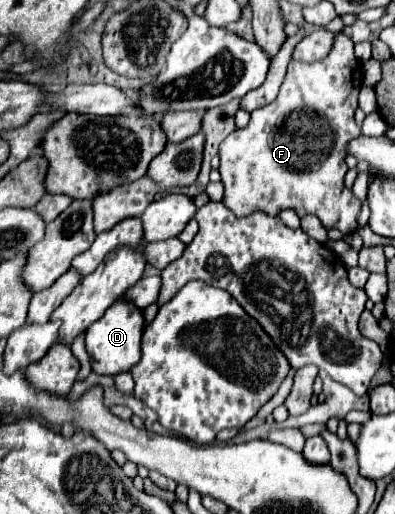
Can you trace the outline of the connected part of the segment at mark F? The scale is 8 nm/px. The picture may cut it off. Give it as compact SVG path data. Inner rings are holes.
M342 32L336 36L330 54L322 62L304 64L292 60L276 100L258 110L252 110L248 126L230 134L230 138L226 138L220 146L220 174L226 188L226 206L236 216L246 216L256 208L276 216L280 210L292 208L298 212L298 216L316 214L324 228L338 228L342 234L354 232L358 228L360 202L354 198L352 190L344 188L344 174L348 170L344 162L344 146L350 138L360 134L360 128L354 122L360 86L362 74L358 74L354 42Z

